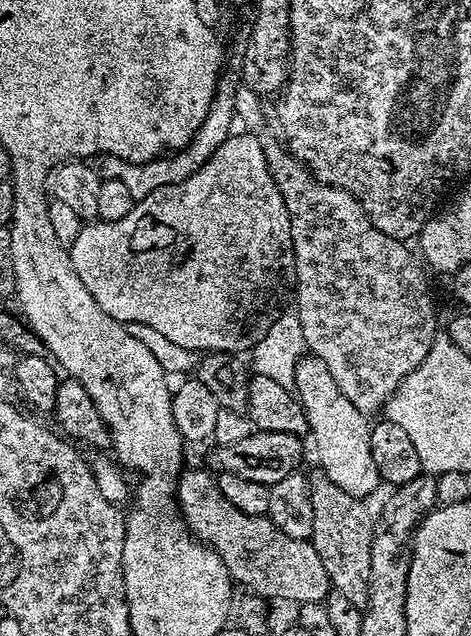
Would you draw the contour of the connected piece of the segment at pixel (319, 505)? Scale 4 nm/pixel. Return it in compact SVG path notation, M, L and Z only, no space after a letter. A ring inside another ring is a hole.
M316 477L313 483L311 480L306 504L312 517L310 542L318 553L318 557L321 558L322 569L326 569L329 584L335 591L342 593L342 597L350 597L350 601L357 605L363 604L368 598L370 583L366 578L366 572L372 566L372 537L374 534L374 527L368 524L368 515L364 512L364 507L360 503L363 502L357 496L338 489L329 479Z

